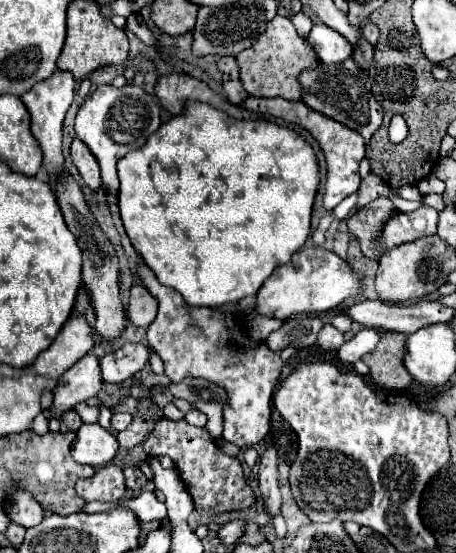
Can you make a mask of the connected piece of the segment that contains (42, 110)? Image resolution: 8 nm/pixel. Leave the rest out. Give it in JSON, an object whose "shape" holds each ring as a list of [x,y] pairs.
{"shape":[[[55,70],[47,80],[35,84],[29,92],[25,92],[21,96],[23,104],[27,106],[27,110],[31,114],[31,132],[43,148],[43,166],[49,172],[49,184],[55,184],[57,176],[63,172],[63,154],[61,154],[61,136],[63,136],[63,132],[61,132],[61,126],[63,126],[65,112],[69,110],[69,106],[73,102],[73,94],[75,94],[73,74],[63,72],[63,70]]]}

